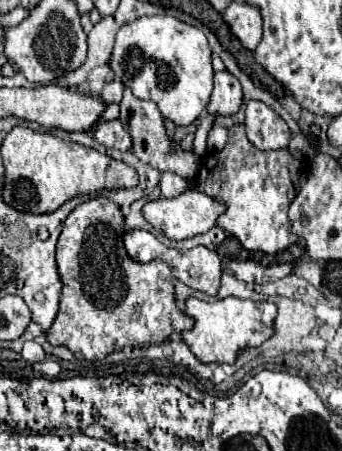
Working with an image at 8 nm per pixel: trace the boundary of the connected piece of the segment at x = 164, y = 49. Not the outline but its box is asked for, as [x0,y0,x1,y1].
[109,17,213,125]

